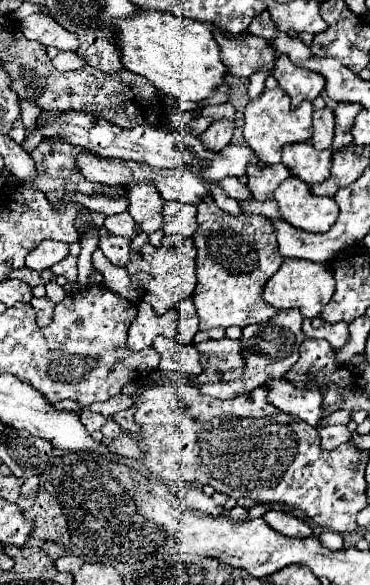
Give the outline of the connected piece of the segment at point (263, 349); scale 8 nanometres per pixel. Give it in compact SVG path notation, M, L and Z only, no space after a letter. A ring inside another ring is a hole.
M280 311L278 315L268 321L268 323L254 323L254 325L248 325L242 329L242 351L246 355L246 373L242 379L236 379L236 381L230 381L230 383L208 383L208 385L200 385L198 391L202 395L208 395L208 397L216 397L216 399L234 399L238 397L240 393L246 393L246 391L252 391L256 387L264 387L266 381L270 379L284 379L284 375L288 373L288 369L298 361L298 345L300 341L304 339L300 335L300 327L280 327Z

